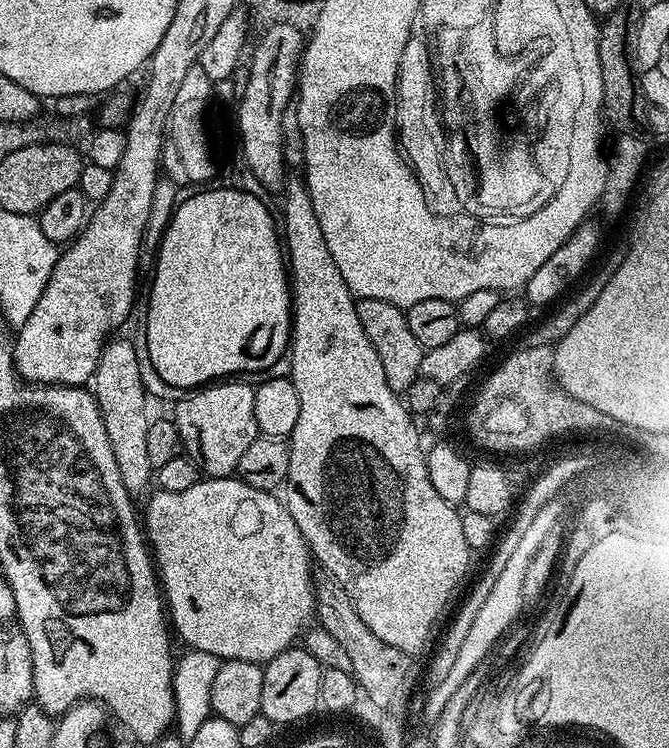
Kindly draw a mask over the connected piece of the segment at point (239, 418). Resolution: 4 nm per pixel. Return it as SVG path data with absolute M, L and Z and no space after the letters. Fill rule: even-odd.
M216 382L211 386L204 386L193 391L191 394L185 395L184 399L175 401L173 408L176 409L170 412L171 419L176 421L176 429L180 435L183 451L191 459L197 461L199 467L212 478L224 478L236 470L242 454L246 453L247 448L258 436L256 419L254 418L253 385L251 383L249 385L228 383L232 382Z

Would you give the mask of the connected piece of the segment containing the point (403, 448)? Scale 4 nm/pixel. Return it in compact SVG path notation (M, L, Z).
M287 175L281 194L282 236L294 293L290 379L294 390L298 390L300 407L288 444L289 470L282 499L290 518L302 530L315 563L319 567L321 564L327 575L350 594L358 618L382 642L415 654L423 650L452 591L468 572L470 549L462 535L461 513L440 497L430 483L424 461L426 452L423 447L420 449L420 436L412 425L412 416L404 409L405 401L386 382L382 358L378 358L378 350L374 350L366 330L362 330L356 300L330 257L303 177Z

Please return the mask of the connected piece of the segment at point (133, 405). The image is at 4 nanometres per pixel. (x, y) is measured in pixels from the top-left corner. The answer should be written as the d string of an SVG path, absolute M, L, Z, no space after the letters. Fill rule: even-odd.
M126 338L116 339L105 344L90 386L103 416L103 425L106 426L107 438L110 440L111 450L114 451L114 460L122 475L123 485L133 503L142 504L151 497L154 478L154 470L150 466L150 458L147 457L147 435L151 424L145 404L148 402L148 395L141 382L136 352L131 341Z

